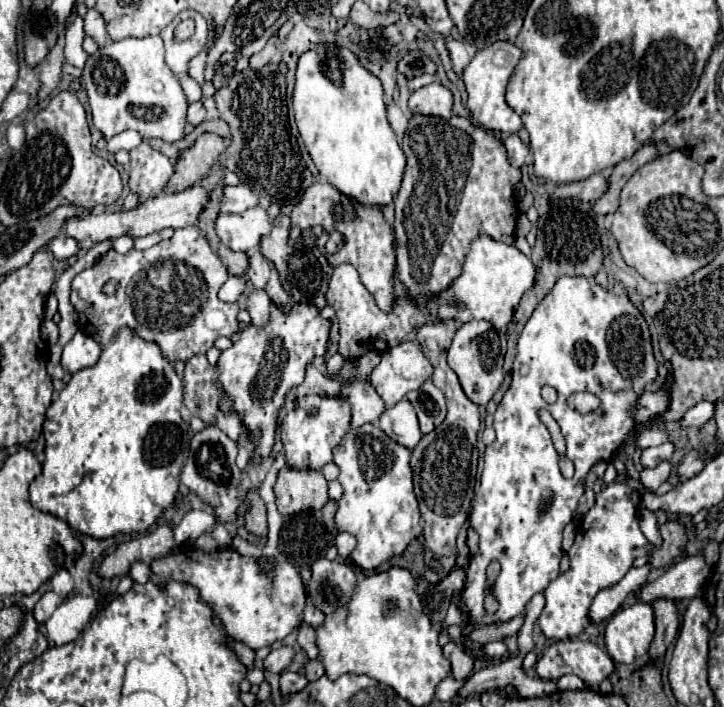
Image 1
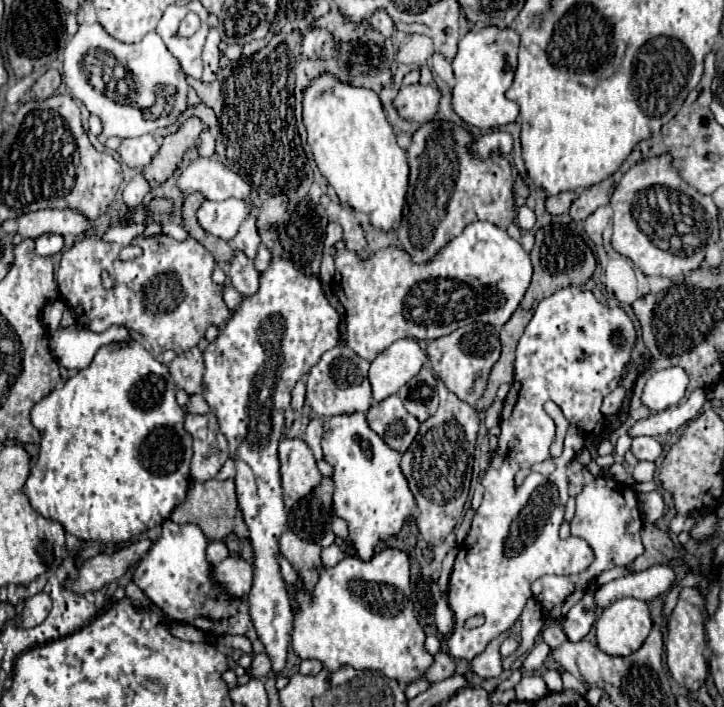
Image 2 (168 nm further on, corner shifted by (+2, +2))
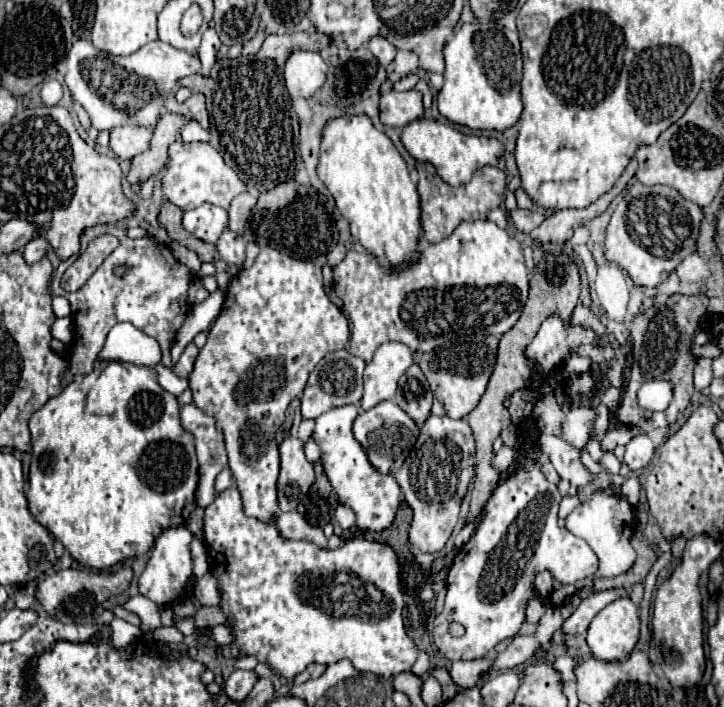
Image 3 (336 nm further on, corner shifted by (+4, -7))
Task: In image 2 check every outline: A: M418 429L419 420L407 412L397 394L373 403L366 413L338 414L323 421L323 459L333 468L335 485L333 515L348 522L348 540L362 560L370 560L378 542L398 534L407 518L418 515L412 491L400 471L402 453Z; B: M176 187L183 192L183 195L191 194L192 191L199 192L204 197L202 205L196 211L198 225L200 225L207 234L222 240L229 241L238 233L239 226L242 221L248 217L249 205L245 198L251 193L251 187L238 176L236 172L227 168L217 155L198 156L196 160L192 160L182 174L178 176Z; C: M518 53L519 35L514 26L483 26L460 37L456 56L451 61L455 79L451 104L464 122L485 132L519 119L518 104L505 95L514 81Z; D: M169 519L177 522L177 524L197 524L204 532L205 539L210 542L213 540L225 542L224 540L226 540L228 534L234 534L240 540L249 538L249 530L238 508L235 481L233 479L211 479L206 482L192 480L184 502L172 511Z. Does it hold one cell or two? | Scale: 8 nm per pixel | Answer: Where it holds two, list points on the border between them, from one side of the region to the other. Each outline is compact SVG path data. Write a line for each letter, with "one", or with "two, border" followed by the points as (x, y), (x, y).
A: two, border (365, 413), (367, 425), (389, 447), (401, 453)
B: two, border (205, 199), (221, 200), (227, 197), (235, 197), (244, 200)
C: one
D: one

